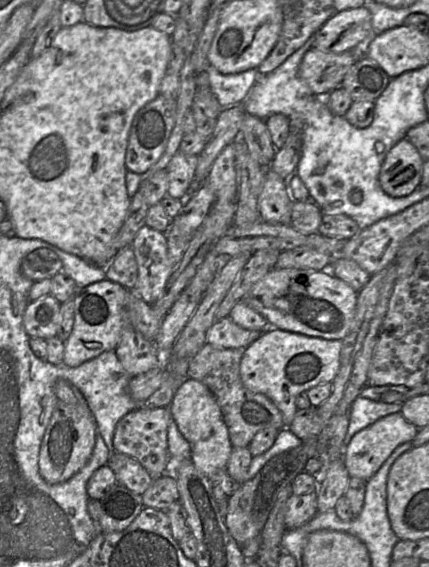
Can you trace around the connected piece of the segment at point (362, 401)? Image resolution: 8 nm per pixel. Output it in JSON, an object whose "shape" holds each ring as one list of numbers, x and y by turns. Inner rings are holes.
{"shape":[[361,396,355,398,348,411,349,424,344,439,344,448,357,432,384,416,399,412,403,403,401,400,384,403]]}

